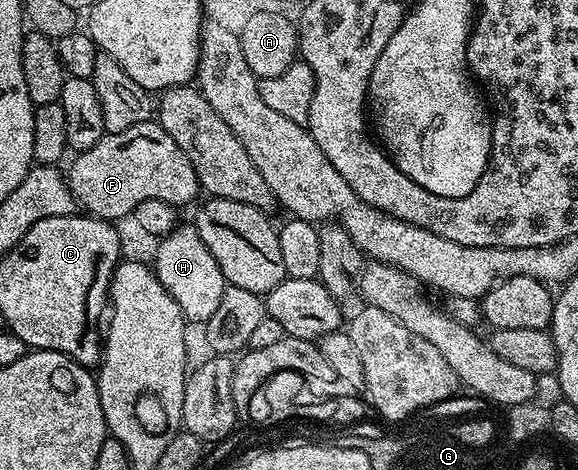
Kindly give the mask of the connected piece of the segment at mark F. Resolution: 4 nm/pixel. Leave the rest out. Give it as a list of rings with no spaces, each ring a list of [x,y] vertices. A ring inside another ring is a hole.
[[[148,121],[141,125],[133,125],[133,129],[125,129],[122,133],[106,133],[93,145],[93,149],[85,149],[74,156],[71,168],[66,168],[67,184],[73,193],[76,204],[86,214],[94,215],[97,219],[120,221],[132,214],[141,201],[165,201],[172,203],[176,209],[182,208],[182,203],[191,203],[195,194],[200,194],[199,178],[185,153],[181,153],[181,145],[165,133],[158,121]]]

